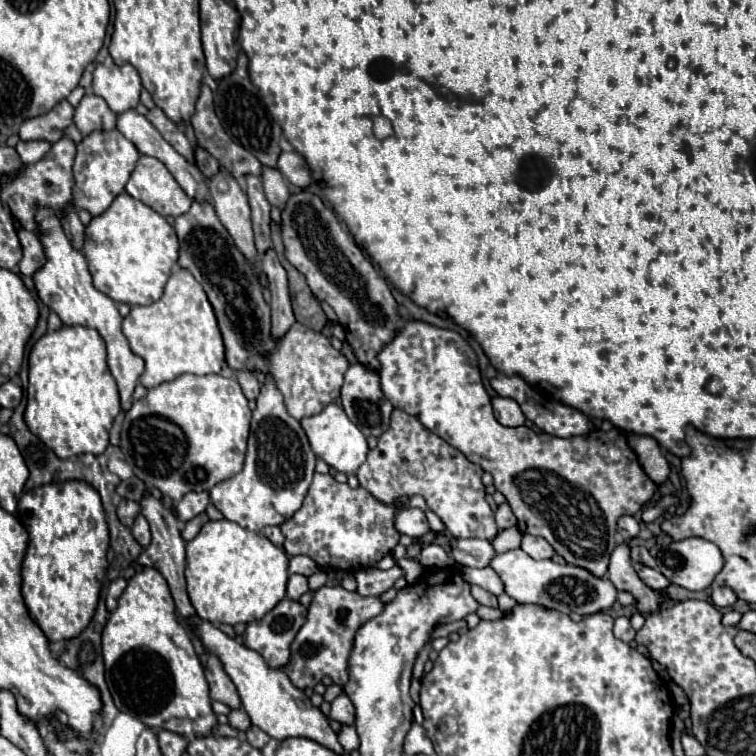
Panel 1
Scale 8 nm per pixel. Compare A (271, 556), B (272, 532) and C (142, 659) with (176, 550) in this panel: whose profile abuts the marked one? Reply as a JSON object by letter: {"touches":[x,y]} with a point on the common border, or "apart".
{"A":{"touches":[186,582]},"B":"apart","C":{"touches":[169,590]}}

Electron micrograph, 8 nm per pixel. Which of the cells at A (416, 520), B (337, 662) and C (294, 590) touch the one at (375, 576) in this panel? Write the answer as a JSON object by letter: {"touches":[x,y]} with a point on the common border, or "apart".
{"A":"apart","B":{"touches":[366,595]},"C":"apart"}

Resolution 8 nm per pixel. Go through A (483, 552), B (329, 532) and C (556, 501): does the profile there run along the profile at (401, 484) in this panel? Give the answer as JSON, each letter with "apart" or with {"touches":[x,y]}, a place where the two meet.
{"A":{"touches":[470,537]},"B":{"touches":[382,501]},"C":{"touches":[440,437]}}

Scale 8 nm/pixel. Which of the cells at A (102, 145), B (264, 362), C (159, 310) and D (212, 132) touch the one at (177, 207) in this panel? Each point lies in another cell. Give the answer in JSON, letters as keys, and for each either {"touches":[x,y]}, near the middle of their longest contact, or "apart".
{"A":{"touches":[131,173]},"B":{"touches":[186,211]},"C":"apart","D":"apart"}

